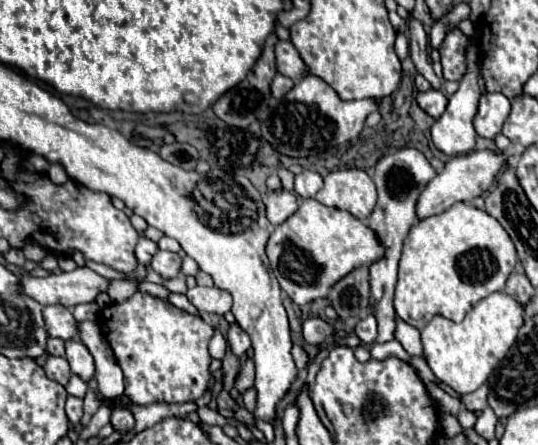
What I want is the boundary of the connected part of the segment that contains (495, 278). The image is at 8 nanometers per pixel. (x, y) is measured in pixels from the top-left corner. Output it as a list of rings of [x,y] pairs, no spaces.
[[[455,203],[443,215],[421,219],[411,227],[403,243],[403,255],[399,259],[399,279],[395,287],[395,313],[397,317],[401,317],[403,321],[407,321],[417,329],[423,329],[433,315],[443,315],[459,323],[473,309],[475,303],[505,287],[505,281],[515,271],[517,261],[519,259],[515,255],[515,245],[495,217],[469,203]]]

